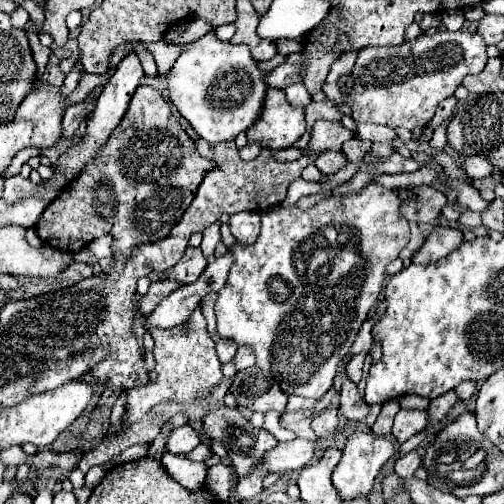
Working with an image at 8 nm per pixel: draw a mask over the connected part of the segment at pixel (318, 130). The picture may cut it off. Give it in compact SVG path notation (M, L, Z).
M319 120L313 126L313 136L309 142L309 154L319 154L323 150L341 152L345 140L351 140L353 132L341 126L341 122L325 122Z

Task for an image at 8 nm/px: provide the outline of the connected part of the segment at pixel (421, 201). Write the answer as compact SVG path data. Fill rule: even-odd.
M417 186L413 192L413 198L407 198L405 206L401 206L403 216L417 224L437 224L441 208L447 204L445 194L431 186Z

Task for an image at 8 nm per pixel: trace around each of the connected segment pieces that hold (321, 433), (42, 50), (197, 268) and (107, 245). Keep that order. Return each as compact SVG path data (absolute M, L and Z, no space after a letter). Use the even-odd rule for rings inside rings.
M331 408L327 412L323 412L321 416L317 416L311 424L313 432L317 434L317 438L327 438L329 434L337 432L339 428L339 414L337 414L337 408Z
M29 32L29 44L31 44L31 50L33 50L33 58L37 62L37 74L41 76L45 72L45 64L47 64L47 58L49 58L51 50L41 46L39 44L39 36L33 34L33 32Z
M187 248L185 256L171 270L151 274L149 278L153 282L157 282L157 280L177 280L181 284L191 284L201 276L205 266L207 266L207 260L205 260L201 248Z
M105 234L105 236L97 238L93 244L89 244L89 250L95 254L97 260L101 260L105 256L111 256L111 242L113 242L113 238L109 234Z

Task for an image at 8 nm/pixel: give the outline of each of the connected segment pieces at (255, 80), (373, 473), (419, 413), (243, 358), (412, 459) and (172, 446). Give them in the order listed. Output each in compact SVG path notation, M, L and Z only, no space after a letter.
M205 34L199 40L191 42L187 48L181 50L179 58L173 62L173 66L167 72L167 84L169 84L169 98L181 112L181 116L193 126L193 130L207 142L217 144L217 142L227 142L235 140L239 132L245 132L255 124L259 118L259 112L263 110L265 94L267 94L267 84L265 76L269 72L261 70L257 60L251 56L249 48L245 44L231 44L231 42L221 42L215 34Z
M355 432L349 440L347 446L343 450L343 458L337 464L335 472L333 472L333 486L339 492L341 500L355 500L361 496L369 496L373 490L373 482L381 470L381 466L395 454L395 444L387 438L375 436L375 434L365 434L365 432Z
M399 410L393 424L393 436L397 444L403 444L413 434L421 432L427 426L427 412L425 410Z
M247 346L239 348L239 350L237 350L237 354L235 354L235 358L233 358L233 362L235 362L235 368L237 368L237 370L243 370L243 368L253 366L253 364L255 364L253 350L251 350L251 348L247 348Z
M411 450L409 454L405 454L397 460L395 472L401 476L401 480L407 480L407 476L413 476L419 466L421 466L421 454L417 450Z
M183 424L179 428L175 428L169 436L169 442L166 444L166 449L171 452L171 454L187 454L191 452L197 444L201 442L201 434L191 428L189 424Z

